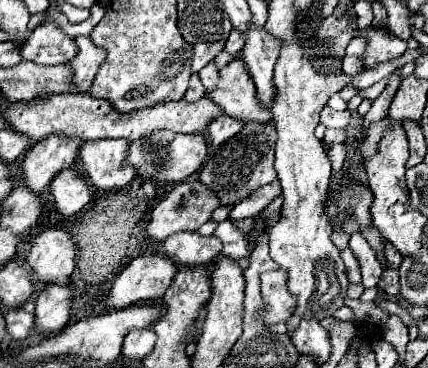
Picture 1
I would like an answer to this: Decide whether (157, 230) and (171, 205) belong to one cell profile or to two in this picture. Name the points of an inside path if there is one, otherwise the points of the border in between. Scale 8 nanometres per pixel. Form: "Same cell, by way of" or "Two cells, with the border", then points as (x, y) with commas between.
Same cell, by way of (165, 211)

